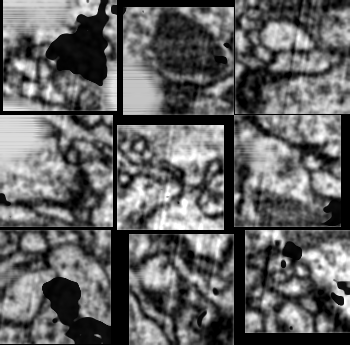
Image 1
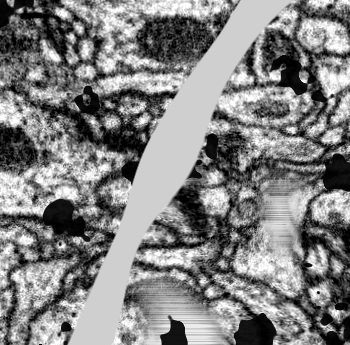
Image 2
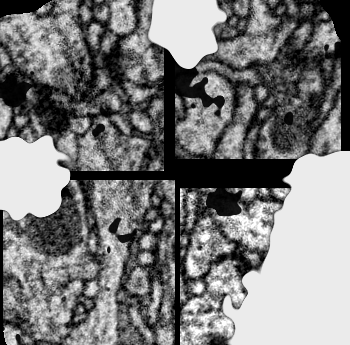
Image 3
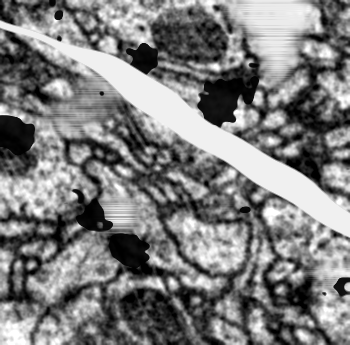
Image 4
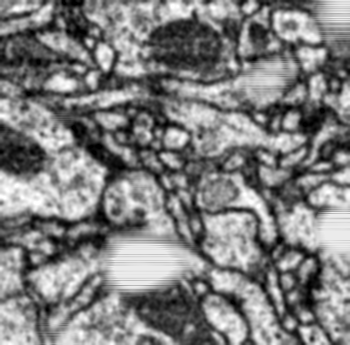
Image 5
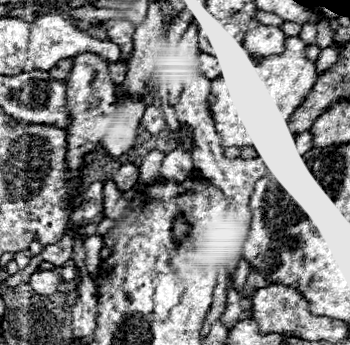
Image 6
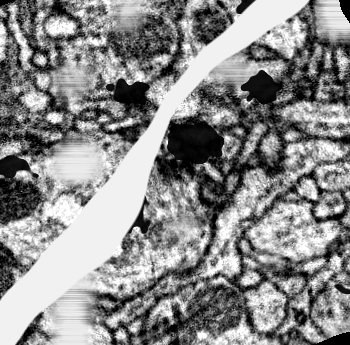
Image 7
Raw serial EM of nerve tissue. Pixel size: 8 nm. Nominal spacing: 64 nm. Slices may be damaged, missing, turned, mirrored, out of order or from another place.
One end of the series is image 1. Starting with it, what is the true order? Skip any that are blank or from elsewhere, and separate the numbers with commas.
1, 3, 4, 5, 2, 6, 7

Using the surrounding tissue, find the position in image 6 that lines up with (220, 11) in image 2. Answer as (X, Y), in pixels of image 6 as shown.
(1, 122)

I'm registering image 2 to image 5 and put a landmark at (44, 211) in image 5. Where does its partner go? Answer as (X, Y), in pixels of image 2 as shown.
(32, 205)

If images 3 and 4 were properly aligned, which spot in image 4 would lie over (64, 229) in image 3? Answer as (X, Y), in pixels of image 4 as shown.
(174, 39)

